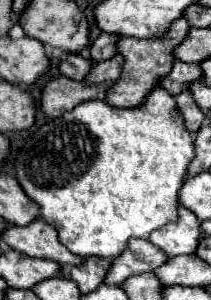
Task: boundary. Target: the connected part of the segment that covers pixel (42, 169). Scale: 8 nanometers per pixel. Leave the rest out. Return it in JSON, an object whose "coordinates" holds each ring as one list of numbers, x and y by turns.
{"coordinates":[[156,87,146,103,136,109,116,109,104,99,94,99,80,103,60,119,50,119,34,131,30,143,18,153,16,179,26,195,40,205,40,219,58,231,60,241,72,253,116,259,132,237,148,239,152,231,178,219,178,191,192,159,194,139,184,125,176,99,166,89]]}

